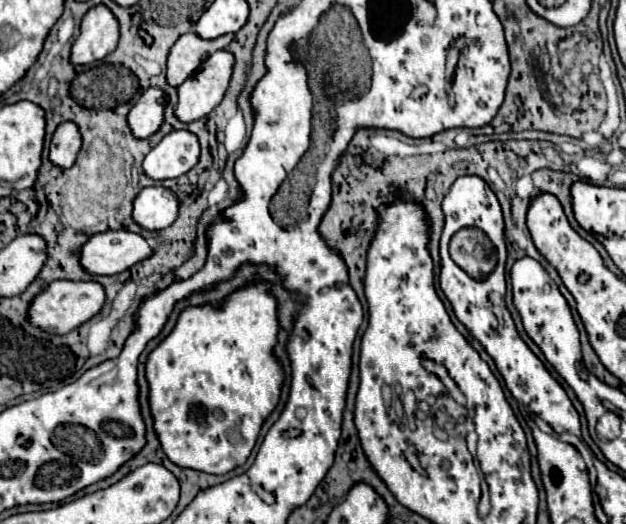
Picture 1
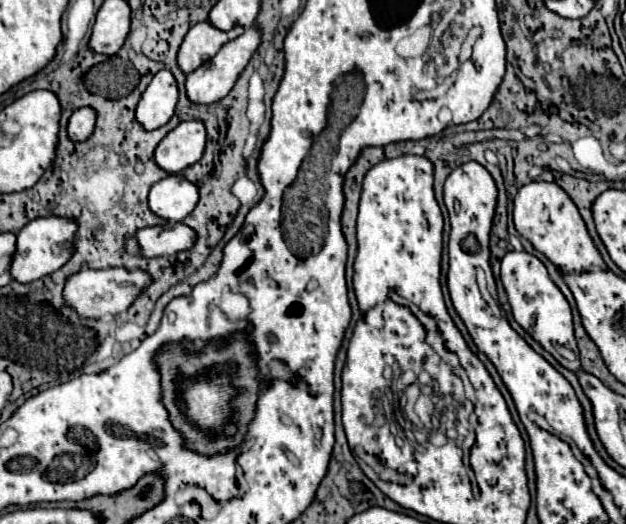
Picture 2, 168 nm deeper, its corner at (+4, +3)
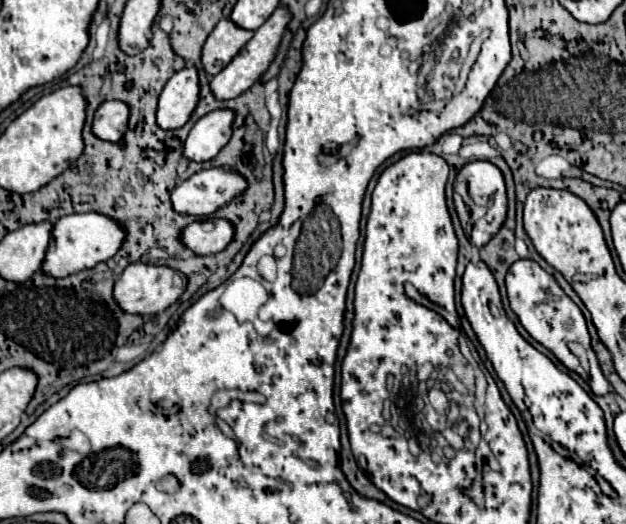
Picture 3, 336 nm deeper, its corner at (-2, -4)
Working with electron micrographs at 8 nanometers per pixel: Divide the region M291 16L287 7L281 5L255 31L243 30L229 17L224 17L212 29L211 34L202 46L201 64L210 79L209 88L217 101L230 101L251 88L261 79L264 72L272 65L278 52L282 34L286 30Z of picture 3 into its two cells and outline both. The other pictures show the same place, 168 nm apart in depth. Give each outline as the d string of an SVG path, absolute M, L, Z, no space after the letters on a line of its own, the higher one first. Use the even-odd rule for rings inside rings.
M281 5L273 11L273 14L254 31L253 38L239 50L239 53L233 57L233 60L216 74L209 81L210 91L217 101L230 101L232 98L238 98L240 94L251 88L255 82L261 79L264 72L272 65L272 60L278 52L278 46L282 40L282 34L286 30L288 23L291 21L291 16L287 7Z
M229 17L218 22L202 46L201 64L207 77L219 74L253 35L254 31L239 28Z

